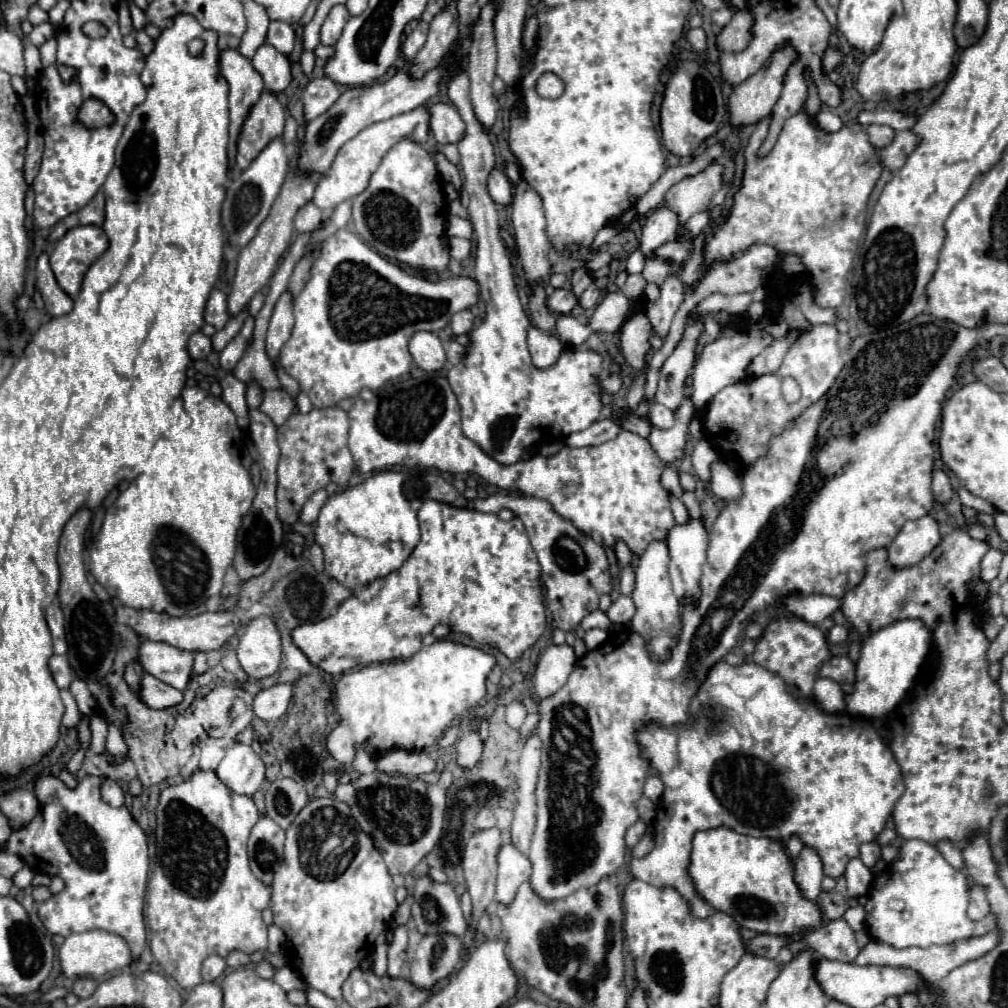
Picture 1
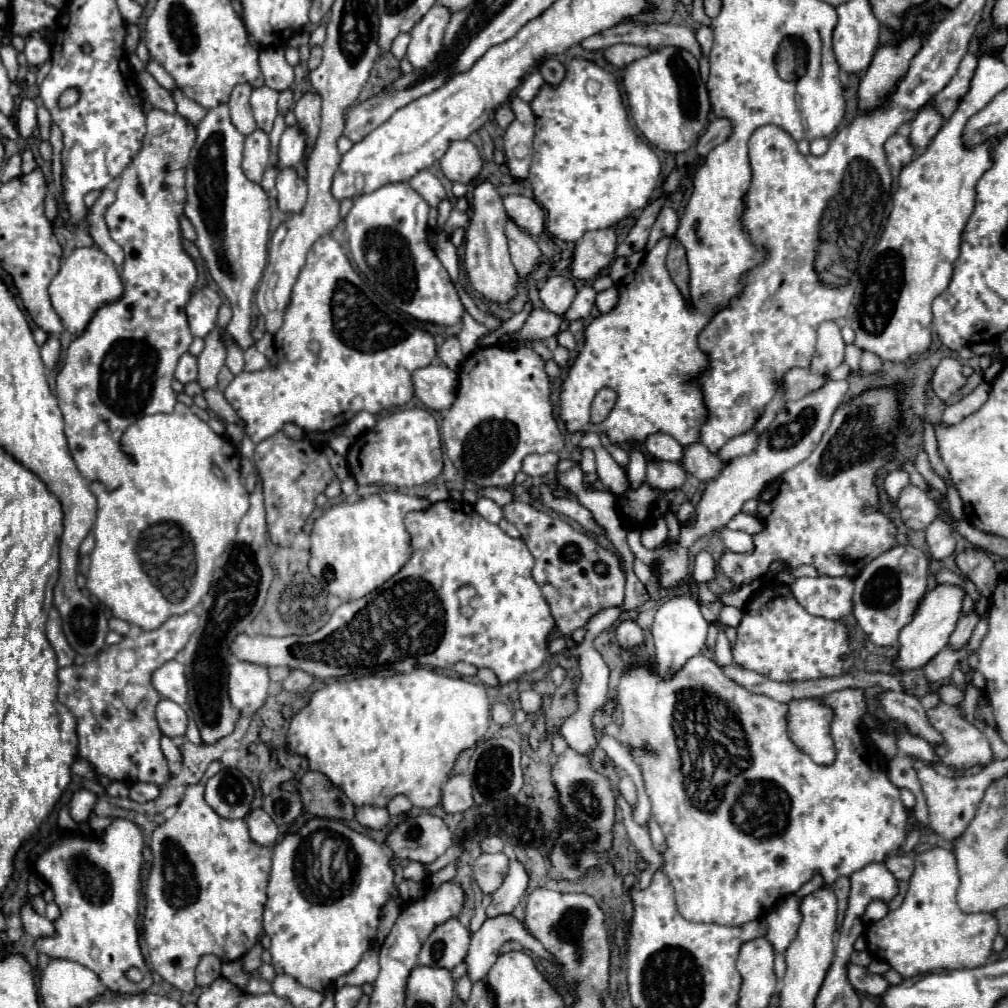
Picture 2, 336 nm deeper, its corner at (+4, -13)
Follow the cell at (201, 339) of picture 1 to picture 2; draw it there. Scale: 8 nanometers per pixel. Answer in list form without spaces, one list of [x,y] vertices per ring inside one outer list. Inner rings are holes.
[[[184,354],[184,356],[178,360],[178,366],[176,366],[174,376],[176,376],[182,384],[188,384],[188,382],[194,382],[194,380],[196,380],[196,374],[198,374],[196,358],[194,358],[192,354]]]

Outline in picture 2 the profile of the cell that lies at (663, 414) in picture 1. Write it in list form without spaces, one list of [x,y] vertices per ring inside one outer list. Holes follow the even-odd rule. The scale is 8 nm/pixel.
[[[652,434],[648,440],[646,440],[646,452],[650,456],[654,456],[656,460],[664,460],[664,462],[676,462],[676,464],[682,464],[682,458],[684,458],[684,448],[668,434]]]

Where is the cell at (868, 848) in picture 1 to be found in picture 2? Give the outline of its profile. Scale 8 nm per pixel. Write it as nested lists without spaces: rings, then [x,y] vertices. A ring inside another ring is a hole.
[[[892,854],[886,860],[886,868],[890,868],[894,878],[908,880],[912,876],[912,872],[914,872],[914,860],[908,854]]]

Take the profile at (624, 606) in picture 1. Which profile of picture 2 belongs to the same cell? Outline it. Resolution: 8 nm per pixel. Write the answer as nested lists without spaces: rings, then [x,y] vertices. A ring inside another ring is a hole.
[[[626,620],[626,622],[618,624],[616,640],[618,640],[622,650],[632,650],[638,646],[644,646],[644,642],[646,642],[642,628],[634,620]]]

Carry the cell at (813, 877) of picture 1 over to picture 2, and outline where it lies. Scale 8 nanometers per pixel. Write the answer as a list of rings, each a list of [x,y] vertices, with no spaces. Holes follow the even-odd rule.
[[[794,896],[782,898],[768,914],[766,914],[766,940],[772,944],[776,952],[784,952],[794,940],[798,926],[802,922],[800,902]]]

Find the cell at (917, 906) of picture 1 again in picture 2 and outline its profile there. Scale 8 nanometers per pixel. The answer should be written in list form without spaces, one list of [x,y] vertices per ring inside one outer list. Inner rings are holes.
[[[930,848],[916,856],[916,870],[898,910],[866,928],[868,950],[874,958],[888,962],[902,978],[932,970],[976,968],[990,960],[998,922],[988,912],[966,914],[956,904],[958,868],[956,858],[946,848]]]

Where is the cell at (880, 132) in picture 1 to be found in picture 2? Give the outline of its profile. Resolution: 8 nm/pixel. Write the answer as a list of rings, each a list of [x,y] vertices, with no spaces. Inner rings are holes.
[[[894,134],[886,140],[884,150],[886,150],[890,166],[896,170],[902,170],[906,164],[910,164],[914,160],[914,152],[916,152],[916,148],[910,144],[910,140],[906,136],[898,136],[898,134]]]

